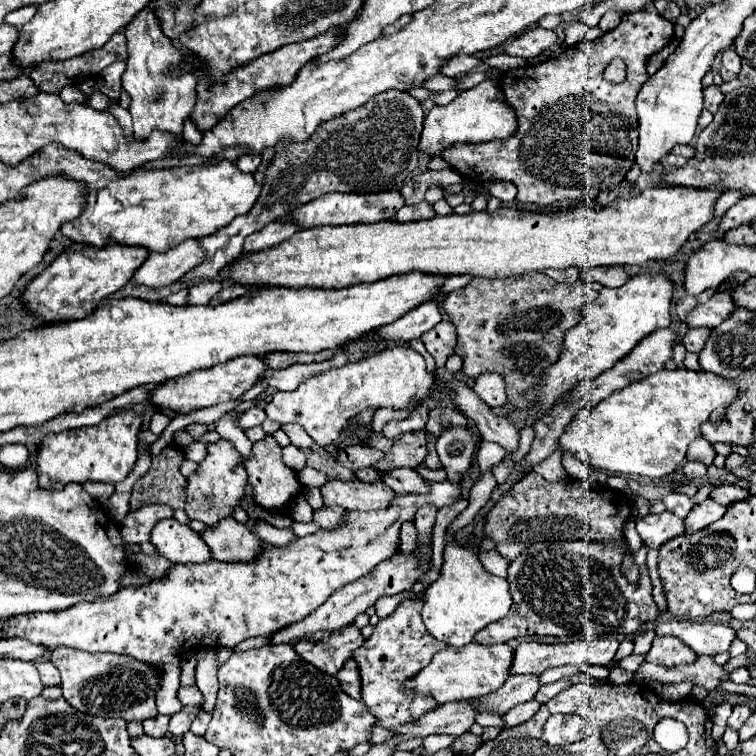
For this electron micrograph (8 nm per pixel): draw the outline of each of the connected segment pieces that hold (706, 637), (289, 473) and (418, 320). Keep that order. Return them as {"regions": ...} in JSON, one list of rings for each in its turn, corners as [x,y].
{"regions":[[[[666,620],[656,626],[658,636],[676,636],[696,654],[714,656],[728,652],[736,638],[736,630],[720,622],[692,622],[692,620]]],[[[266,436],[260,442],[254,442],[252,454],[246,460],[246,472],[248,472],[248,482],[254,488],[254,500],[258,506],[270,510],[270,512],[280,512],[286,514],[292,506],[292,502],[302,494],[302,484],[298,482],[298,476],[292,468],[288,468],[282,460],[282,450],[276,444],[272,436]]],[[[428,300],[418,308],[410,310],[406,316],[380,328],[378,336],[384,340],[414,340],[420,338],[424,332],[432,330],[440,320],[440,306],[436,304],[436,300]]]]}

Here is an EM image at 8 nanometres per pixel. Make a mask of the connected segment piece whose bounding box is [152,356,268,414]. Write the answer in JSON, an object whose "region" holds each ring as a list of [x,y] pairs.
{"region":[[[240,356],[238,360],[228,360],[226,364],[218,364],[214,368],[202,370],[202,372],[190,372],[190,376],[180,376],[178,380],[168,380],[166,384],[160,384],[152,392],[152,400],[158,406],[168,406],[174,412],[188,414],[188,412],[204,408],[204,406],[216,406],[220,402],[239,399],[256,382],[260,382],[262,372],[266,372],[266,370],[268,368],[266,368],[266,362],[262,360],[262,356]]]}

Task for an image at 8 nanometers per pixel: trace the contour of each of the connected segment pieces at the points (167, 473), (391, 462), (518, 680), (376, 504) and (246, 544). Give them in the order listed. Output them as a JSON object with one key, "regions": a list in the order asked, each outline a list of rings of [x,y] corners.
{"regions":[[[[176,444],[166,446],[154,456],[150,470],[132,490],[130,508],[142,508],[142,504],[168,504],[172,510],[184,508],[186,478],[180,474],[182,460],[186,460],[186,454]]],[[[408,432],[396,438],[384,438],[382,434],[370,436],[370,446],[382,450],[386,456],[374,468],[390,470],[390,468],[416,468],[428,454],[428,438],[426,432]]],[[[510,676],[502,684],[502,688],[478,698],[476,704],[480,706],[480,712],[506,714],[516,704],[532,700],[534,694],[538,692],[538,688],[540,688],[538,676]]],[[[328,480],[322,488],[322,498],[326,506],[342,506],[346,510],[382,510],[388,508],[396,496],[396,492],[384,484],[364,484],[356,482],[342,482],[342,480]]],[[[232,516],[202,532],[202,538],[210,546],[214,560],[220,562],[250,562],[258,552],[262,552],[264,542]]]]}

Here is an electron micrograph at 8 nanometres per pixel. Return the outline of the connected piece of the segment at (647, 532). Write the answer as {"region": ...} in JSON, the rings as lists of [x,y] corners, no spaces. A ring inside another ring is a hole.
{"region":[[[666,510],[662,514],[648,514],[638,520],[636,530],[646,546],[660,548],[668,538],[684,534],[684,520]]]}

